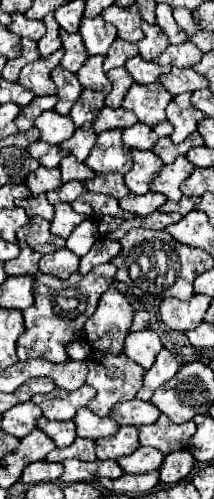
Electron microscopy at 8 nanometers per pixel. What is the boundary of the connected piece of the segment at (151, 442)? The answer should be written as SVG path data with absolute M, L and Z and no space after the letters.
M160 416L154 424L138 428L140 432L140 446L154 446L158 448L164 456L176 450L182 450L188 446L188 440L196 432L196 424L184 422L184 424L174 424L168 416Z

